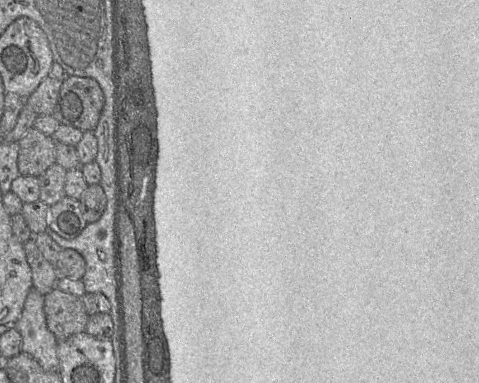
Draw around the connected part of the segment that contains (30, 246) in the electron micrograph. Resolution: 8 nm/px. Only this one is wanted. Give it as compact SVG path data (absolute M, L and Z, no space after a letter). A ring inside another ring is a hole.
M34 238L26 241L24 243L24 248L27 262L29 263L32 271L33 288L42 295L46 295L56 287L56 268L43 256L36 245Z

